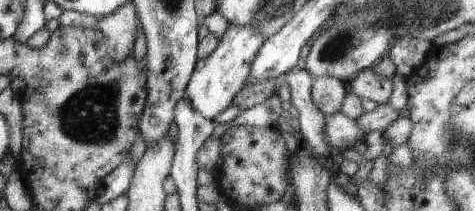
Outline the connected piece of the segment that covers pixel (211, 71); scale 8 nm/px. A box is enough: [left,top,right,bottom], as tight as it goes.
[185,24,265,121]

